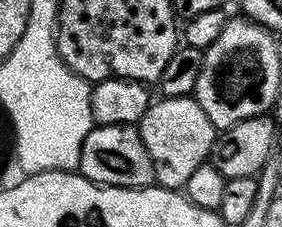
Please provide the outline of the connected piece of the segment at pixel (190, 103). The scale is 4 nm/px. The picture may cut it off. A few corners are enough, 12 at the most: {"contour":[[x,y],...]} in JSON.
{"contour":[[161,96],[138,128],[155,184],[180,191],[218,130],[195,96]]}

